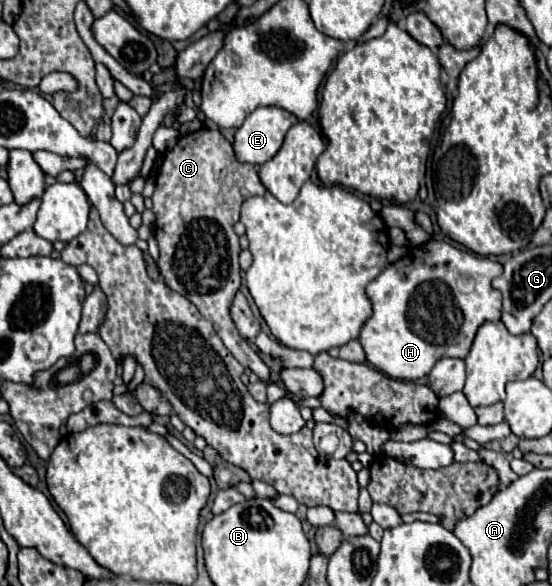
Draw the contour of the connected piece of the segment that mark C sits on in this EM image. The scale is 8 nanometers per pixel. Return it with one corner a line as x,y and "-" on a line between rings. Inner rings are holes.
201,129
183,135
177,145
167,151
157,175
153,213
157,217
155,237
161,251
157,265
165,283
187,297
199,313
213,323
225,347
243,367
249,367
263,383
271,383
271,369
249,347
247,339
239,335
229,317
229,305
241,287
241,247
233,225
239,221
241,203
265,191
259,179
259,167
239,163
231,143
217,129

